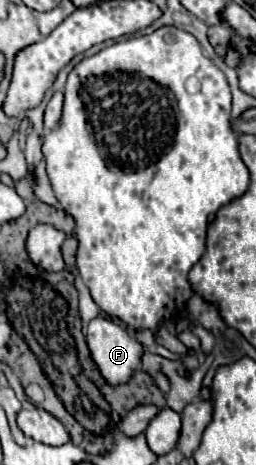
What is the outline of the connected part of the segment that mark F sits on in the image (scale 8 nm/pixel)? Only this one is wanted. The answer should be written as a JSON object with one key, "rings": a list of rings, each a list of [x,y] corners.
{"rings":[[[95,317],[87,325],[87,345],[107,383],[119,385],[131,379],[139,367],[143,347],[117,321]]]}

